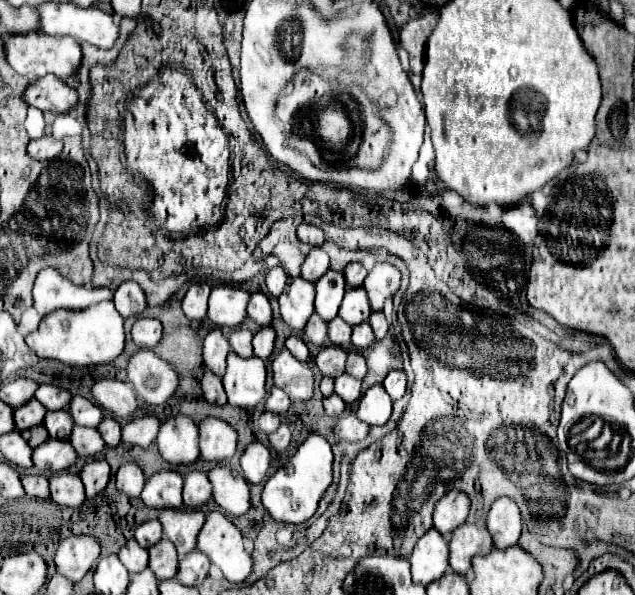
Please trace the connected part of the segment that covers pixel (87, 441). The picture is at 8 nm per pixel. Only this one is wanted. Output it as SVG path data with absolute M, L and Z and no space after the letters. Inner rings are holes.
M75 426L71 432L71 444L77 450L77 454L81 458L87 456L97 456L99 452L103 452L107 448L107 444L103 444L103 438L99 436L97 428L83 428L83 426Z

